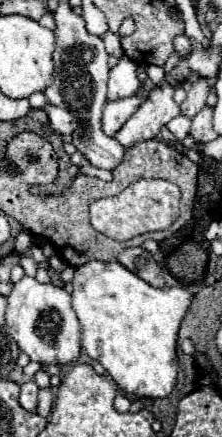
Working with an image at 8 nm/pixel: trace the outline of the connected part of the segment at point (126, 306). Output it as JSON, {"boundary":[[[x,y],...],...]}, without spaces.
{"boundary":[[[89,261],[75,269],[73,311],[83,327],[81,347],[99,361],[115,383],[141,399],[167,397],[177,379],[177,331],[193,293],[185,285],[157,289],[119,261]]]}

